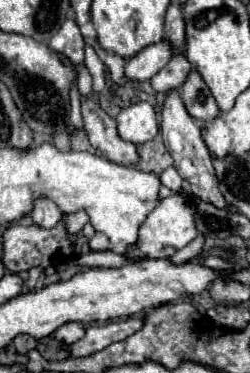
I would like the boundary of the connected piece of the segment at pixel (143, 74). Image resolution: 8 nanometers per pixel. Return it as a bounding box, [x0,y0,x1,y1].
[125,39,175,81]

